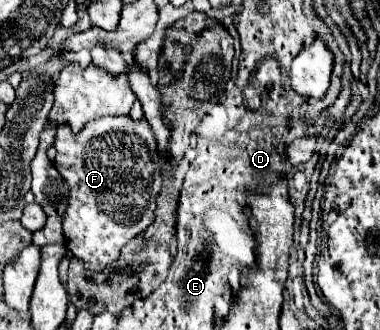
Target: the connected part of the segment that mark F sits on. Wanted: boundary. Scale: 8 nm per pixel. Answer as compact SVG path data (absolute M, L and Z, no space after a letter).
M117 116L91 120L77 136L69 126L59 126L53 146L57 148L57 158L53 164L71 186L69 208L63 220L65 244L75 258L85 262L87 270L103 272L107 264L119 258L121 248L131 238L147 230L155 220L155 196L161 190L161 154L157 152L157 140L149 128L149 122L135 122L129 116Z

